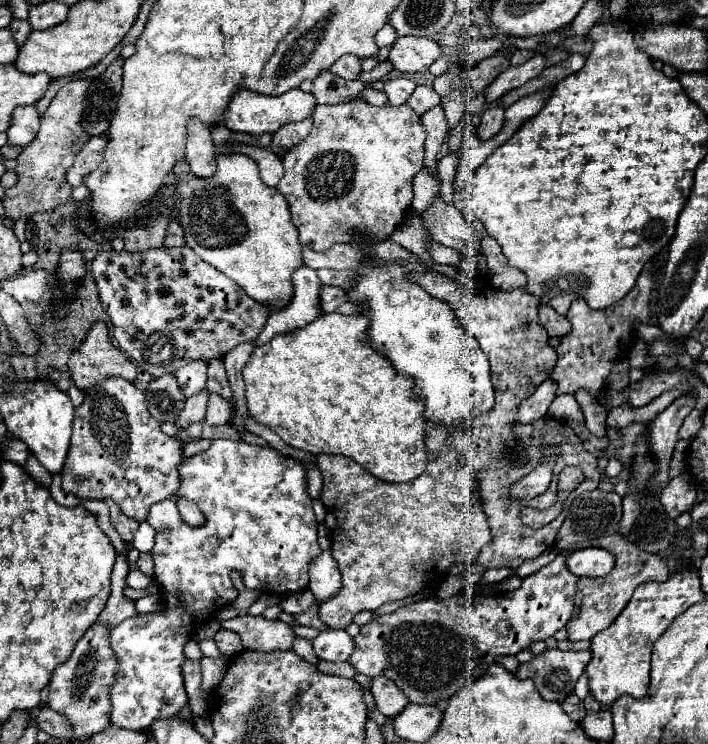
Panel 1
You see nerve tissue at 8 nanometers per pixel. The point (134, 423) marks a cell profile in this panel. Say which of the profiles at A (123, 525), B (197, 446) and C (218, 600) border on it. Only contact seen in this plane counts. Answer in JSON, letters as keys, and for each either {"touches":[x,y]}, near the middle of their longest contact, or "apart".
{"A":{"touches":[122,511]},"B":{"touches":[182,449]},"C":{"touches":[176,490]}}

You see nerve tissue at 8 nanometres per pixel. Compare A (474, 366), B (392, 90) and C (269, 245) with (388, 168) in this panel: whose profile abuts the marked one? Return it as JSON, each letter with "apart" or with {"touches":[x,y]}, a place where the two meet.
{"A":{"touches":[366,236]},"B":{"touches":[396,105]},"C":{"touches":[290,216]}}

